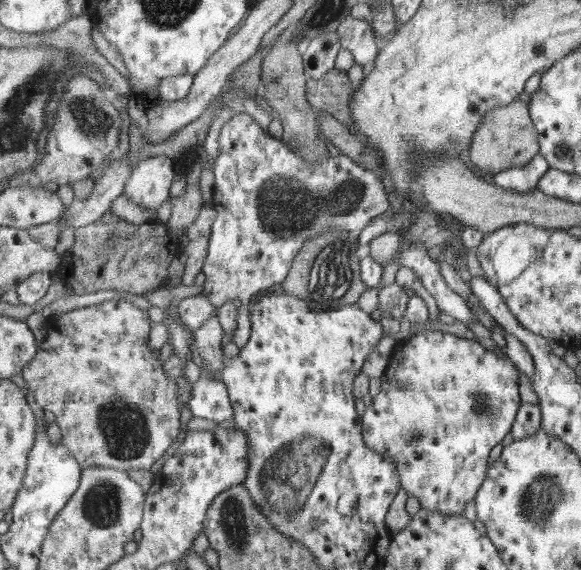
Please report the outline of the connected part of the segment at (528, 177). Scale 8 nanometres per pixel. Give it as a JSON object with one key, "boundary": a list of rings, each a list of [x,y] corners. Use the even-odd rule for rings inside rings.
{"boundary":[[[540,152],[528,165],[496,173],[490,179],[503,189],[530,193],[539,188],[540,180],[550,169],[551,164]]]}

